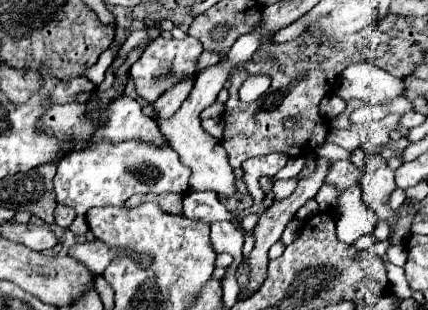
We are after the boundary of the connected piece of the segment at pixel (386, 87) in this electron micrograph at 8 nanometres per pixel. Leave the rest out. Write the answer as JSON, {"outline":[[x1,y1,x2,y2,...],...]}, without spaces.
{"outline":[[360,62,348,66,350,74,360,74,360,80,344,80,338,82,336,94,344,100,364,100,364,102,382,102,390,98,398,98,404,94,404,80,390,76,382,68,370,62]]}

